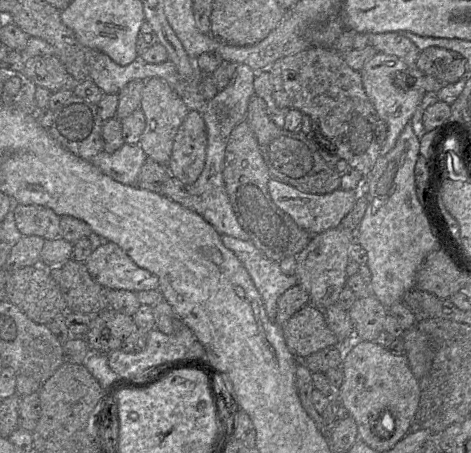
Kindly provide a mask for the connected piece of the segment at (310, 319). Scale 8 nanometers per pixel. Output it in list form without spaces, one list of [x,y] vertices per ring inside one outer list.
[[[308,304],[295,313],[282,327],[282,333],[290,352],[300,360],[330,346],[339,346],[338,339],[328,327],[323,310]]]

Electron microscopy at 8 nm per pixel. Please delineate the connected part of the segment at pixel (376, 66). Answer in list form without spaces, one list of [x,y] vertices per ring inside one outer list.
[[[377,52],[373,57],[365,62],[361,68],[360,75],[364,91],[377,112],[379,118],[386,124],[386,137],[383,146],[380,149],[380,156],[385,156],[395,146],[396,141],[404,129],[405,125],[410,122],[417,106],[425,94],[423,90],[400,87],[401,84],[408,84],[407,75],[401,76],[397,82],[398,73],[405,71],[408,65],[399,58]]]

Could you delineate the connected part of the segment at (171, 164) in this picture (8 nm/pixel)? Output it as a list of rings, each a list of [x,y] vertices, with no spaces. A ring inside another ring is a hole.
[[[190,110],[174,138],[167,168],[173,177],[192,185],[202,173],[207,148],[206,124],[202,113]]]

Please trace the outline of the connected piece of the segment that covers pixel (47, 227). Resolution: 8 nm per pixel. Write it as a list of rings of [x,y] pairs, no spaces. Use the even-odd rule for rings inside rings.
[[[15,203],[13,212],[16,226],[23,236],[39,236],[46,241],[61,237],[61,217],[52,209]]]

